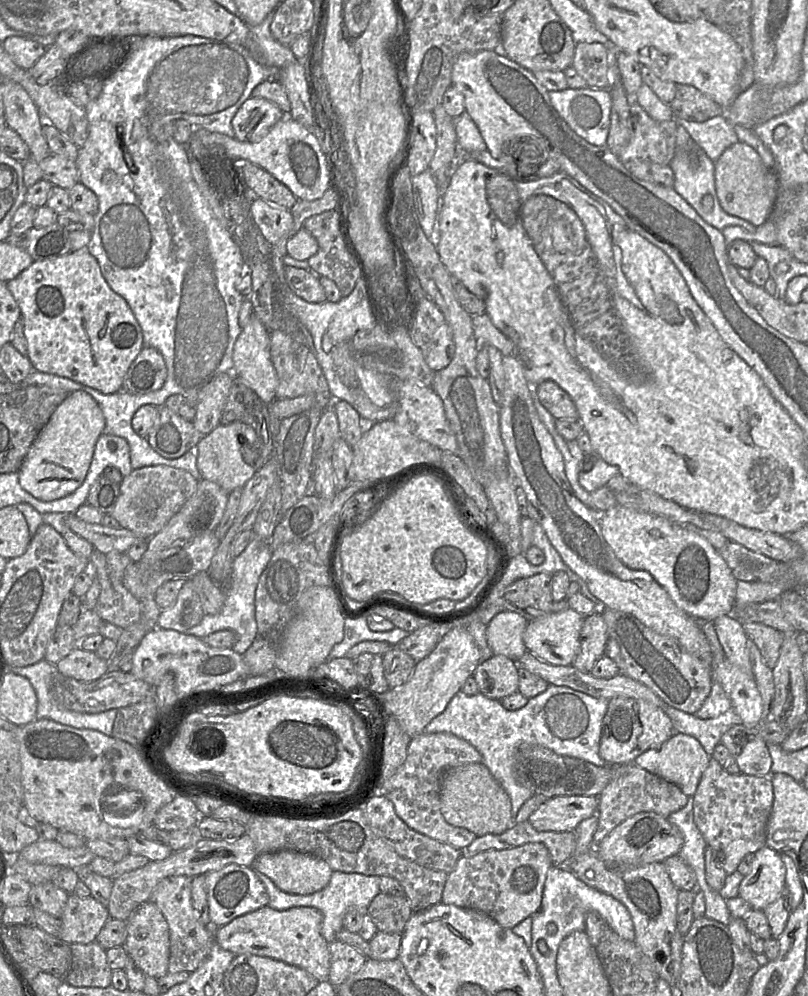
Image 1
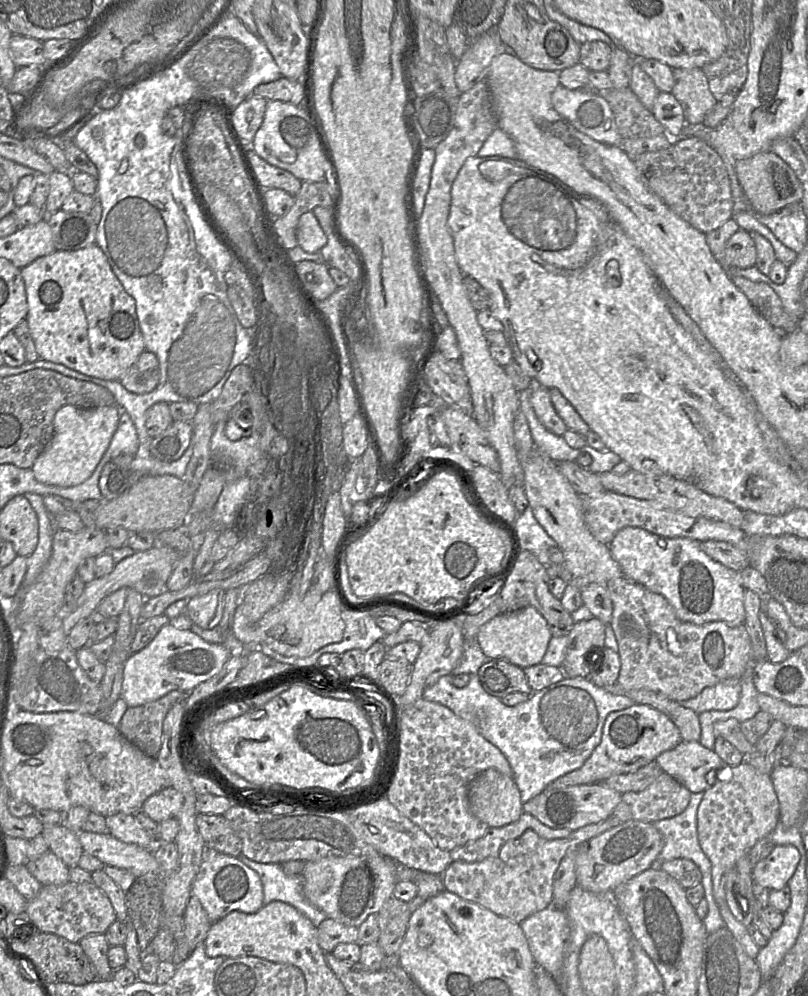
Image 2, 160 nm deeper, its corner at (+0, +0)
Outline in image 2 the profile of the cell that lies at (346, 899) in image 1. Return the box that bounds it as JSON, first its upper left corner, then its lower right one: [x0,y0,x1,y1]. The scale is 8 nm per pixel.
[240,855,327,926]

